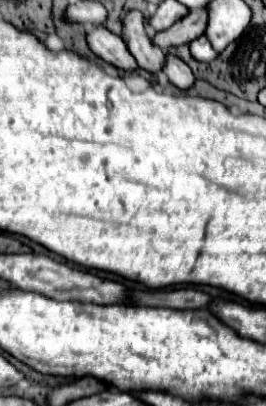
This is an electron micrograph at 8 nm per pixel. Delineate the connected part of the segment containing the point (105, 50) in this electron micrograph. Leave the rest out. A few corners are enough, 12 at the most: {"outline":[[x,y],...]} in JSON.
{"outline":[[102,25],[86,39],[92,53],[122,71],[136,71],[136,59],[122,37]]}

